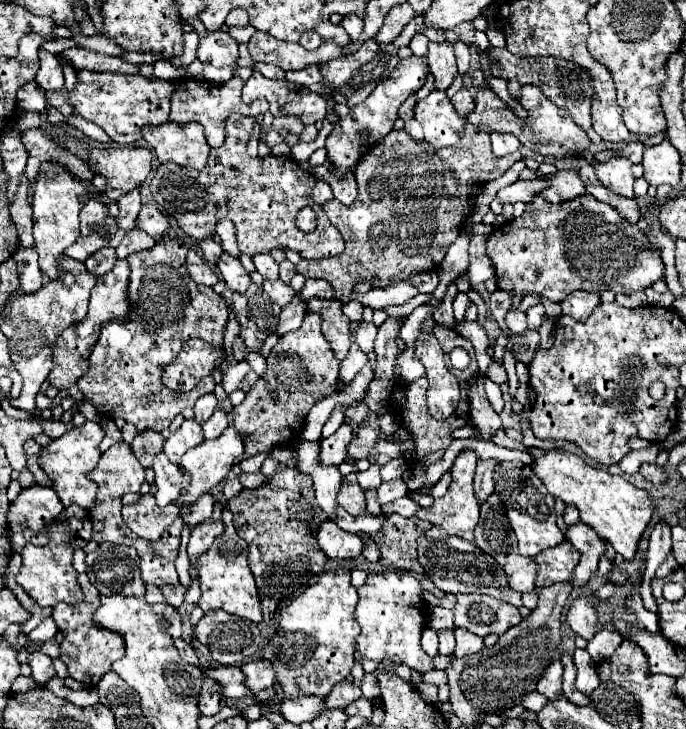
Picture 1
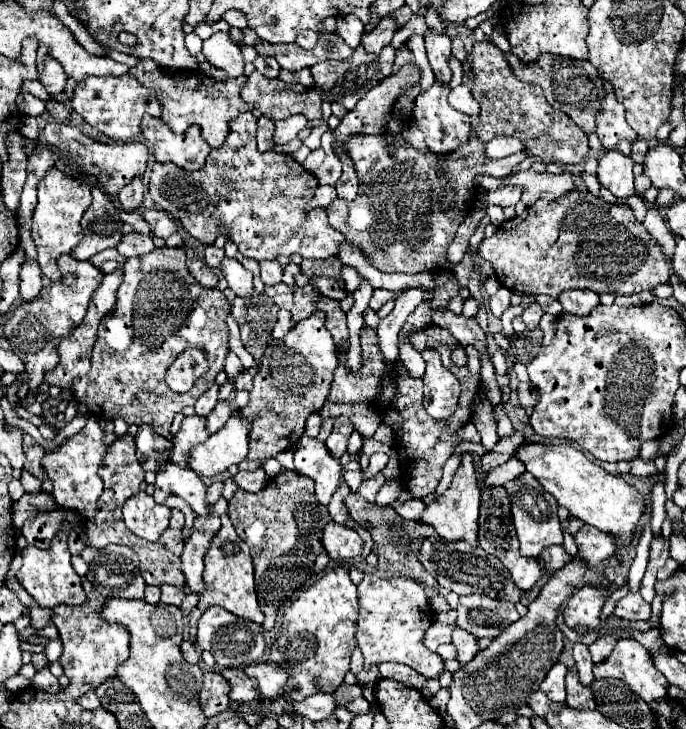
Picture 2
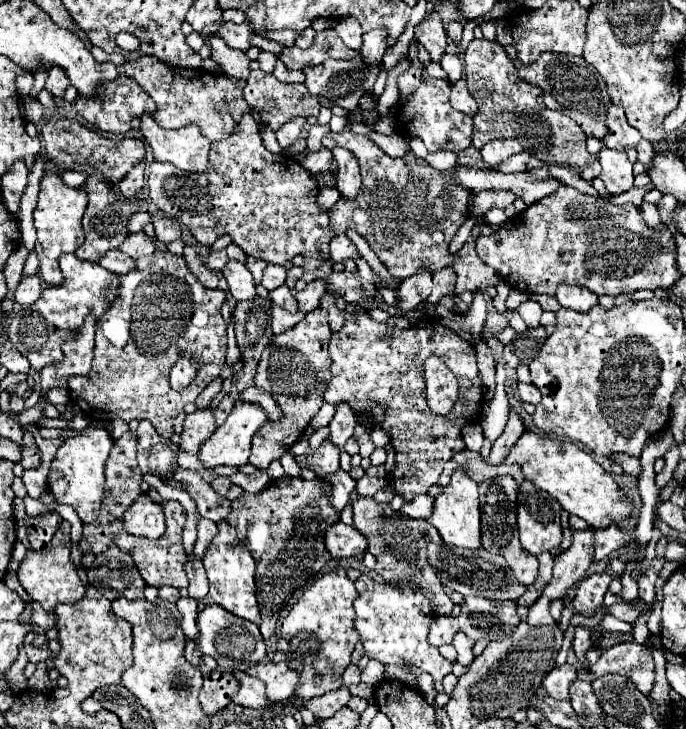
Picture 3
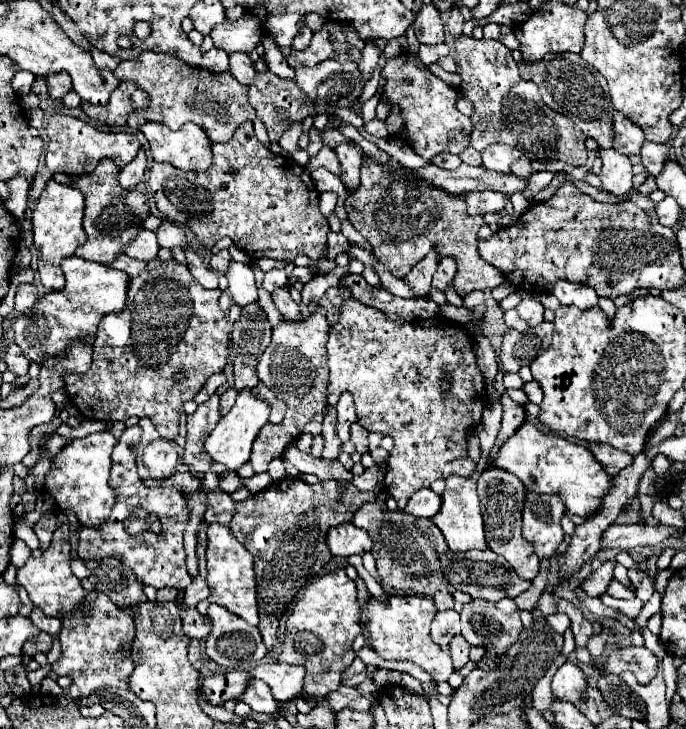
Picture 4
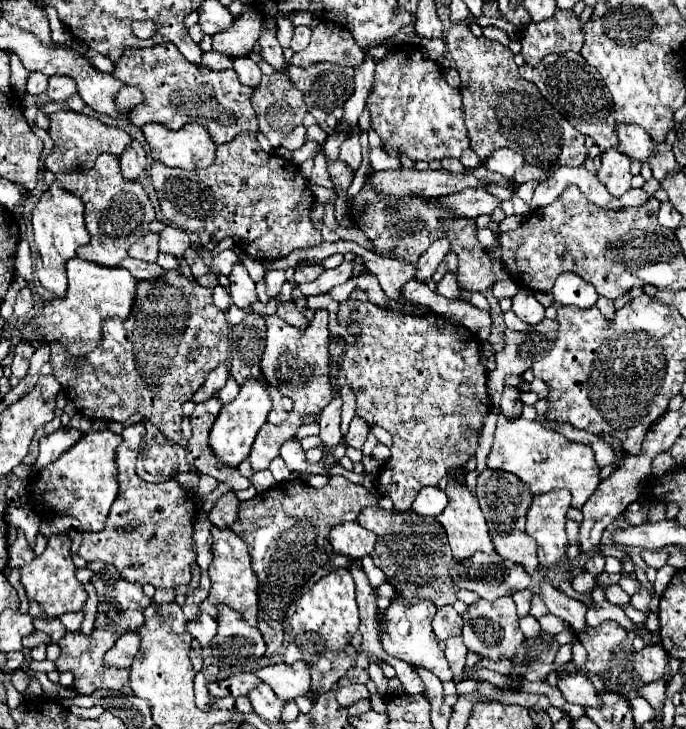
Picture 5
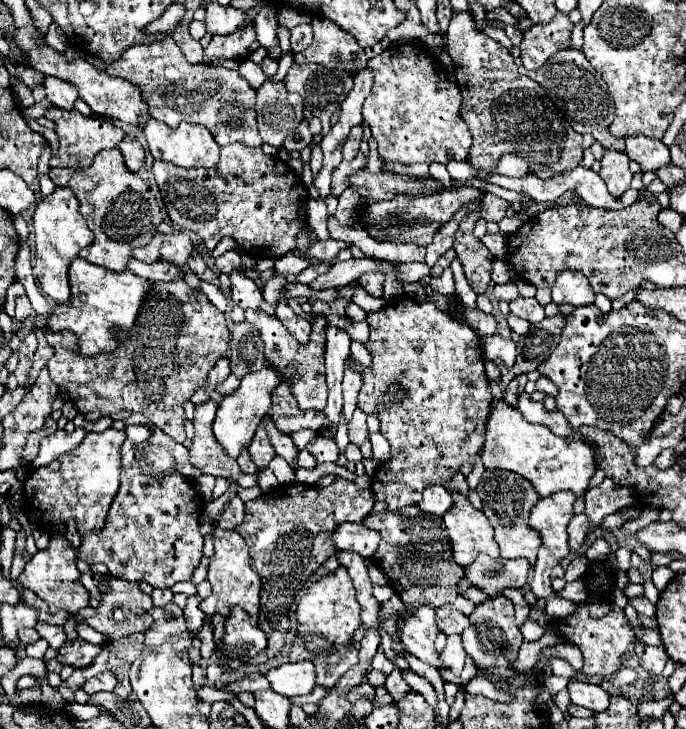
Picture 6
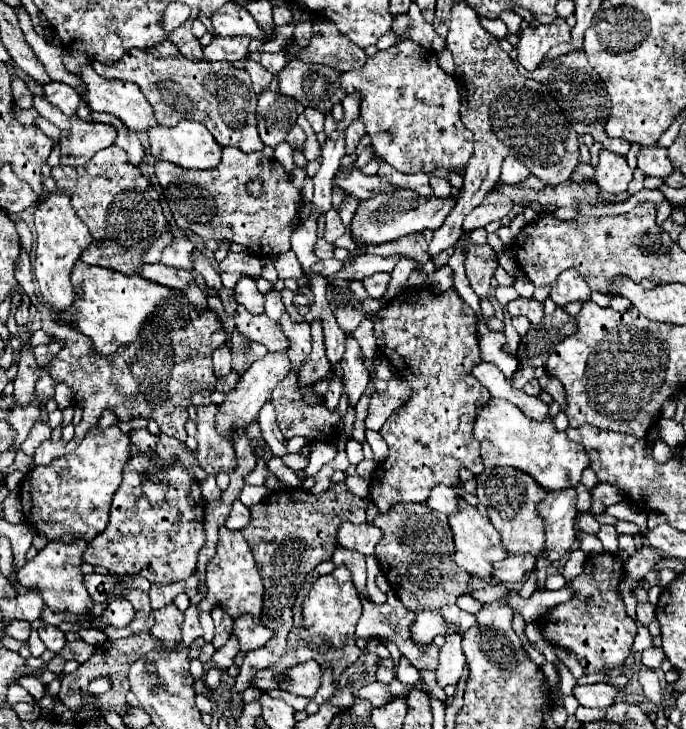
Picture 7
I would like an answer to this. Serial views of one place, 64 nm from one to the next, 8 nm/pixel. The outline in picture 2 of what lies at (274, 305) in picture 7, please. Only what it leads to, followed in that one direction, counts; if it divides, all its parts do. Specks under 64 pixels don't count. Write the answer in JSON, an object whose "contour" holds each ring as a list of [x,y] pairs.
{"contour":[[[262,260],[260,262],[260,274],[262,274],[264,286],[274,286],[276,282],[282,282],[282,266],[278,262]]]}

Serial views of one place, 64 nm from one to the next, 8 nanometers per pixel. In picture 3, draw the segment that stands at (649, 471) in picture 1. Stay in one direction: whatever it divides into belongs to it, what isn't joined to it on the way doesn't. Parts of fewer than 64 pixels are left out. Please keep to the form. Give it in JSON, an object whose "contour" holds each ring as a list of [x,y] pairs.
{"contour":[[[616,454],[616,456],[610,458],[610,460],[616,462],[616,464],[620,464],[620,466],[624,468],[624,472],[630,474],[630,476],[638,476],[638,474],[642,472],[640,460],[638,460],[638,458],[632,458],[632,456],[628,456],[628,454]]]}

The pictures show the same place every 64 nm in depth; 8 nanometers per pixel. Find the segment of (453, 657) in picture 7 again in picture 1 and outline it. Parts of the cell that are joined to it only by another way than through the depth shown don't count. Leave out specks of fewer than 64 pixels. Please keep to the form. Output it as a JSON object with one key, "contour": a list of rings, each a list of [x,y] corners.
{"contour":[[[454,628],[454,636],[456,636],[456,652],[454,652],[456,658],[472,656],[474,652],[480,652],[484,648],[482,638],[476,636],[476,634],[472,634],[472,632],[468,632],[468,630]]]}

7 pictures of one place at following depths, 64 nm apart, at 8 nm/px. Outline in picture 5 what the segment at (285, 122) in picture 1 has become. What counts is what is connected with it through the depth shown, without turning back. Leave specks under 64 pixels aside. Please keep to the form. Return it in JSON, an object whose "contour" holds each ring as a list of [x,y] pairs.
{"contour":[[[296,126],[296,130],[294,130],[294,132],[290,132],[288,136],[284,136],[282,146],[284,146],[286,150],[294,152],[294,150],[302,148],[304,140],[306,140],[306,126]]]}

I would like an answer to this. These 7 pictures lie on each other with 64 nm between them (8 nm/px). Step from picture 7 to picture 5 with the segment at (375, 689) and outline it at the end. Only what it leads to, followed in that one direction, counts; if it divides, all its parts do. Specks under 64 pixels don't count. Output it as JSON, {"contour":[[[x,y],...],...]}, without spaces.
{"contour":[[[352,684],[352,686],[340,688],[338,694],[336,694],[336,700],[342,706],[350,706],[350,704],[354,704],[360,698],[370,698],[370,692],[368,692],[368,688],[364,684]]]}

